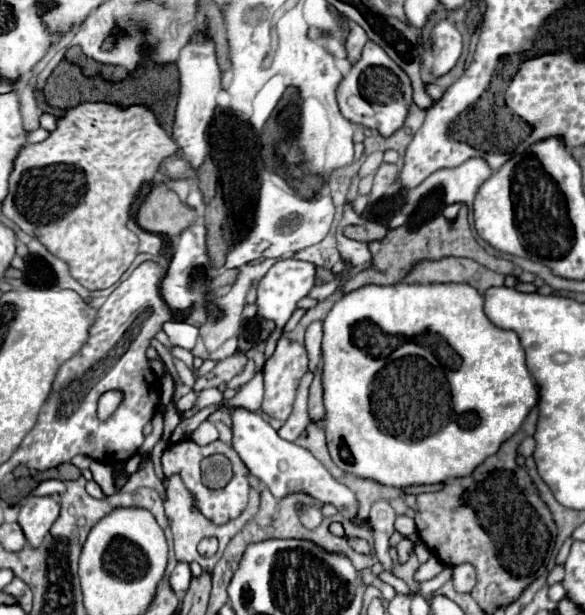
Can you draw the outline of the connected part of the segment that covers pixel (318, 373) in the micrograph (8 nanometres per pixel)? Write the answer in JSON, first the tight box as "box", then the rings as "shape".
{"box":[308,367,324,421],"shape":[[[322,367],[314,371],[314,379],[310,385],[310,397],[308,397],[308,413],[312,421],[324,419],[324,405],[322,405]]]}

